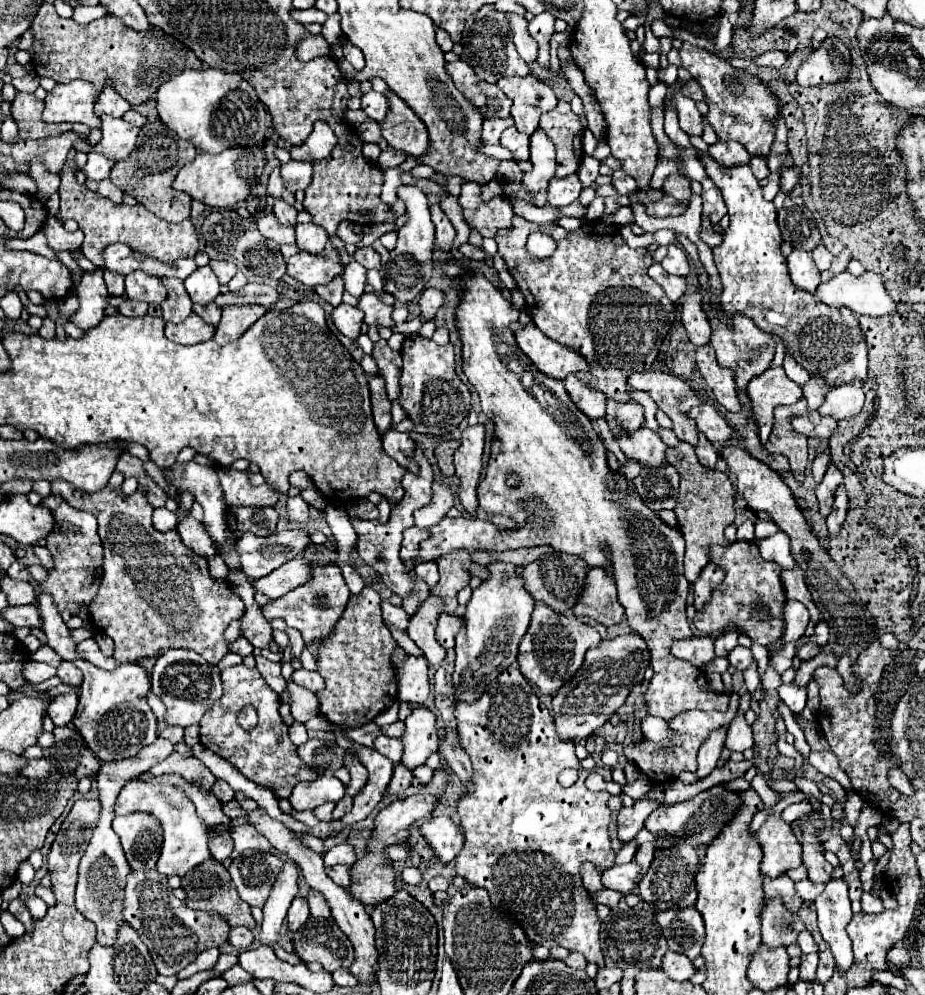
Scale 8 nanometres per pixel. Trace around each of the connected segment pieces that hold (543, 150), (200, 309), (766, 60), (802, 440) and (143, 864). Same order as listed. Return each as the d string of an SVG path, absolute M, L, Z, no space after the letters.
M538 128L530 136L530 162L532 162L532 170L524 174L522 184L526 184L526 188L534 192L536 204L544 206L548 182L554 178L554 170L556 170L556 148L550 136L542 128Z
M194 304L194 312L196 312L198 316L202 316L204 322L208 322L208 324L212 324L212 326L218 326L220 316L222 316L222 310L220 310L216 304L208 304L208 306L198 306L198 304Z
M772 50L772 52L766 52L762 56L756 58L756 64L758 66L774 66L774 68L782 68L784 62L786 62L788 54L786 52L780 52L780 50Z
M800 398L794 406L778 406L774 410L774 428L768 438L768 444L764 446L770 454L782 454L788 458L792 474L798 482L804 482L804 470L806 470L806 454L808 454L808 444L806 436L798 434L792 430L790 420L794 416L804 416L808 414L808 404L806 398Z
M146 814L116 816L112 830L122 842L122 850L132 870L154 870L162 846L158 820Z

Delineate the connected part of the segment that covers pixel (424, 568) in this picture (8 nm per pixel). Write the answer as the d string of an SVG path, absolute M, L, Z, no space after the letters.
M422 562L422 564L418 564L418 568L414 568L414 574L418 578L422 578L428 584L428 588L434 588L438 584L436 562Z

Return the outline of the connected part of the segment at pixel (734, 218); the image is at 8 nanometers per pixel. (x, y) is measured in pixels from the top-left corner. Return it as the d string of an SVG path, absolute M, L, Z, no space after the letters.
M698 152L710 180L720 188L728 206L730 226L720 246L714 246L714 262L722 280L722 308L726 312L742 312L754 324L778 334L796 362L810 374L826 376L832 386L864 380L868 372L866 340L858 326L858 318L848 308L830 308L810 292L796 288L788 276L786 258L780 252L780 228L776 224L776 208L762 196L762 186L748 164L724 168L708 152Z

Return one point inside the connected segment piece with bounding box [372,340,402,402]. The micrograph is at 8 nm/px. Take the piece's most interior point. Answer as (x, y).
(389, 363)

